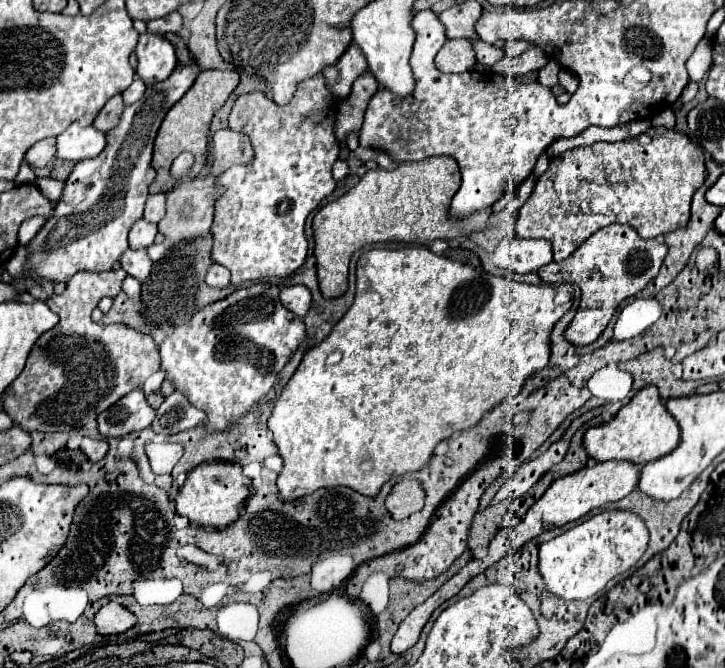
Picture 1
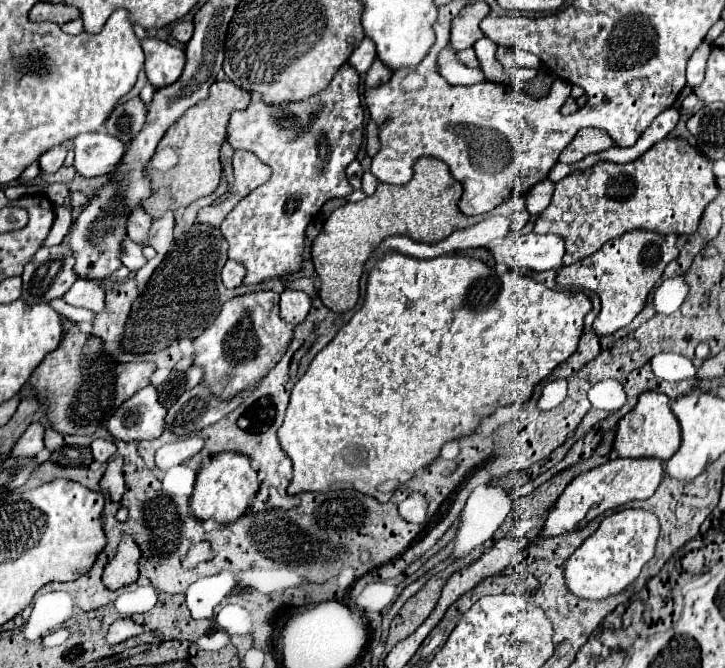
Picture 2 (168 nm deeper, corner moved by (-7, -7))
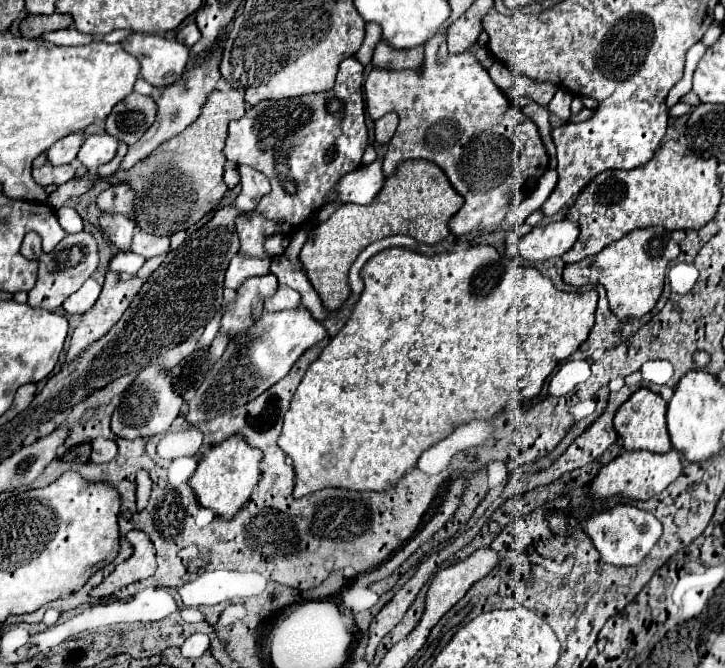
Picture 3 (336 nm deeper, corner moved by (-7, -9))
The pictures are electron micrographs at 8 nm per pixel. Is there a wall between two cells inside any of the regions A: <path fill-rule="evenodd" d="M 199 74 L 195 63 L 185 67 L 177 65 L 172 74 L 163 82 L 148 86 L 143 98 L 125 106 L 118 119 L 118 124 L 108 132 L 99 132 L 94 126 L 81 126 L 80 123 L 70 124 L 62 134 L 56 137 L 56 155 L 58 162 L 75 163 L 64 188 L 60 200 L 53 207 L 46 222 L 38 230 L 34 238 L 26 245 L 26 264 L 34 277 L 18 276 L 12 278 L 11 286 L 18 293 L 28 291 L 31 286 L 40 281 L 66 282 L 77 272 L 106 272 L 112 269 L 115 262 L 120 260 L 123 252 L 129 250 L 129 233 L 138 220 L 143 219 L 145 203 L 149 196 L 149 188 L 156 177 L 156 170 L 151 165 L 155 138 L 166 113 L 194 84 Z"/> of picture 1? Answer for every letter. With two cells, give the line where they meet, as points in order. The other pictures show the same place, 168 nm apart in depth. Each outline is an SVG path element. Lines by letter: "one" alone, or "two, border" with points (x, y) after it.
A: two, border (105, 133), (103, 149), (94, 157), (80, 159), (75, 163)

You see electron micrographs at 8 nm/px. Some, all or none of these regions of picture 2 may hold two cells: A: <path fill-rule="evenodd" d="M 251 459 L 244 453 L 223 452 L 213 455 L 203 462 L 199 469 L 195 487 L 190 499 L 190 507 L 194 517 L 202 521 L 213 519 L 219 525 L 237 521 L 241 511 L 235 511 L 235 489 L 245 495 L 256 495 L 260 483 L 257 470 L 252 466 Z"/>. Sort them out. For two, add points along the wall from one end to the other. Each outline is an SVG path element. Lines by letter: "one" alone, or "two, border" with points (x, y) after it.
A: one

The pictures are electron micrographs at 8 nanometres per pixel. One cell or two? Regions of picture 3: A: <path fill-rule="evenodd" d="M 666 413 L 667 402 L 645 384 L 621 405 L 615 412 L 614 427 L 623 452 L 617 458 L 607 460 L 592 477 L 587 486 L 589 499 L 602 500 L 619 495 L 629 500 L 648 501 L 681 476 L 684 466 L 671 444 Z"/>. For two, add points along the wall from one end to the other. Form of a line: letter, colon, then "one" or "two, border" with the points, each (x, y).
A: two, border (672, 449), (661, 453), (642, 449), (623, 451)

